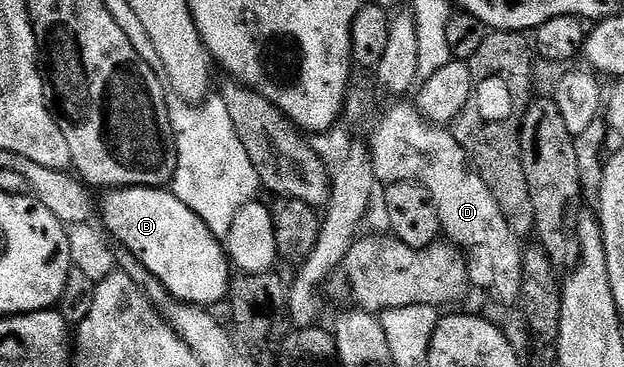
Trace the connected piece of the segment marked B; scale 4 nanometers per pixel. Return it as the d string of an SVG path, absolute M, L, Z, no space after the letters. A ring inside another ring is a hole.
M136 185L130 189L113 189L103 201L102 228L116 242L124 245L126 252L137 258L167 289L174 300L185 304L213 307L218 301L226 302L233 278L233 266L228 258L224 242L211 232L211 228L185 203L163 187Z

